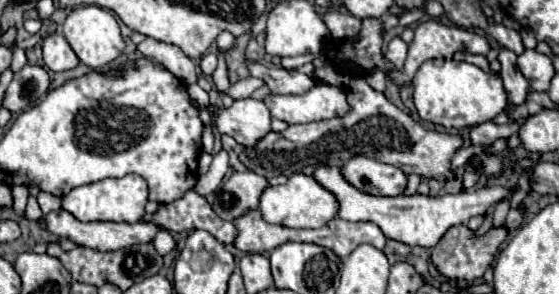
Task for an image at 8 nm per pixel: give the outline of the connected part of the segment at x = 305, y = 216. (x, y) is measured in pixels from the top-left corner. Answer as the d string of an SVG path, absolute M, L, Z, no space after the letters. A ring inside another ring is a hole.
M293 174L287 180L287 184L265 188L265 192L261 194L259 210L263 218L271 224L281 224L287 228L321 228L323 224L337 216L339 204L337 198L327 188L321 188L321 184L317 184L313 176Z

